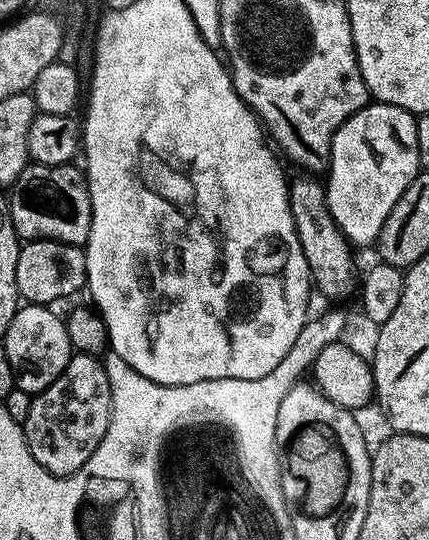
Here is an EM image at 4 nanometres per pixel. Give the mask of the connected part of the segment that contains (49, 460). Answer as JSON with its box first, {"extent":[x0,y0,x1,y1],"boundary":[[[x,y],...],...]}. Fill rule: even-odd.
{"extent":[24,352,112,479],"boundary":[[[75,352],[61,375],[42,393],[33,394],[28,419],[24,423],[26,446],[32,451],[32,459],[36,459],[36,463],[40,463],[40,467],[44,467],[47,473],[54,474],[58,479],[69,478],[71,473],[92,459],[92,451],[100,447],[100,439],[104,439],[108,431],[111,415],[112,391],[105,364],[97,356]]]}

